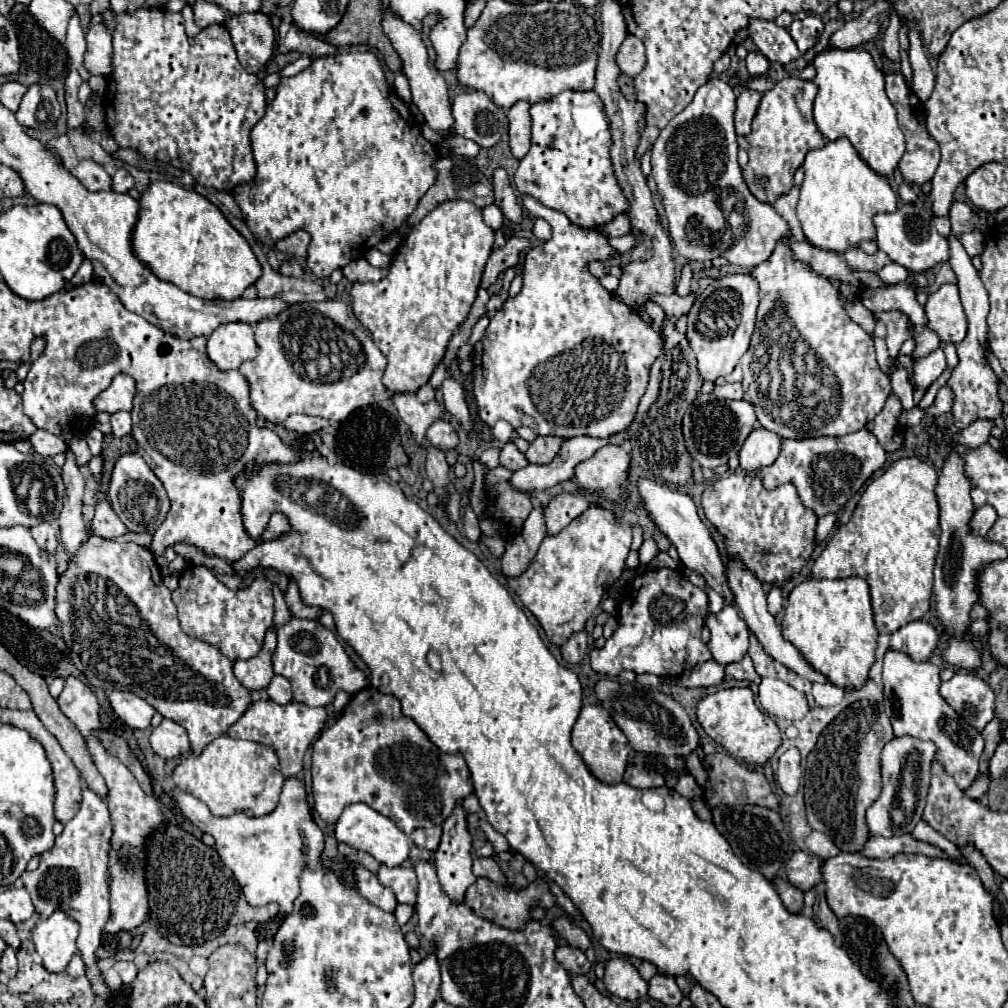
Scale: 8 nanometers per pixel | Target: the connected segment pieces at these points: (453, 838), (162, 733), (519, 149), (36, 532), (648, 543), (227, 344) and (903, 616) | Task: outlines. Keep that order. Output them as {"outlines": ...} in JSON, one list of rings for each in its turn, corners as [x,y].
{"outlines":[[[[458,802],[450,818],[444,822],[442,842],[434,854],[440,888],[454,904],[460,904],[468,886],[476,882],[476,876],[472,874],[470,848],[472,840],[466,828],[466,814],[462,810],[462,802]]],[[[164,720],[158,728],[154,728],[150,736],[150,744],[152,750],[162,758],[176,758],[190,750],[186,730],[174,720]]],[[[516,102],[508,110],[508,122],[510,122],[510,148],[516,158],[524,158],[530,150],[530,130],[532,130],[532,118],[530,118],[530,102]]],[[[40,522],[36,526],[30,528],[30,534],[32,538],[36,540],[36,544],[46,550],[46,552],[56,552],[58,548],[58,536],[56,536],[56,528],[50,524],[50,522]]],[[[644,540],[642,548],[640,548],[640,566],[648,566],[650,560],[658,554],[658,548],[656,548],[656,542],[654,540]]],[[[246,322],[222,324],[208,338],[208,358],[220,370],[238,370],[242,362],[256,356],[254,330]]],[[[918,458],[896,460],[892,466],[886,468],[882,476],[874,478],[866,486],[850,522],[836,528],[834,536],[830,538],[830,542],[826,544],[826,548],[812,566],[814,578],[850,578],[850,576],[864,578],[870,584],[874,622],[880,634],[892,634],[902,624],[910,620],[920,620],[930,608],[932,570],[938,552],[938,536],[940,536],[938,504],[934,494],[936,482],[938,476],[934,468],[920,462]]]]}

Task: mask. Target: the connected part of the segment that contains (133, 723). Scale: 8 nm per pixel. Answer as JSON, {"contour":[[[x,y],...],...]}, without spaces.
{"contour":[[[114,690],[110,694],[110,704],[114,708],[114,712],[130,726],[130,728],[148,728],[150,720],[154,716],[154,708],[138,698],[132,692],[124,692],[124,690]]]}

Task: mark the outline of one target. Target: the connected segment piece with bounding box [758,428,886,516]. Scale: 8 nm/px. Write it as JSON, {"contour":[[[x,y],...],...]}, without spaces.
{"contour":[[[866,428],[846,434],[842,438],[806,438],[806,440],[782,440],[782,452],[772,466],[760,470],[760,478],[768,490],[786,482],[798,488],[804,506],[810,506],[818,516],[838,512],[862,484],[886,462],[886,450],[878,444],[872,432]]]}

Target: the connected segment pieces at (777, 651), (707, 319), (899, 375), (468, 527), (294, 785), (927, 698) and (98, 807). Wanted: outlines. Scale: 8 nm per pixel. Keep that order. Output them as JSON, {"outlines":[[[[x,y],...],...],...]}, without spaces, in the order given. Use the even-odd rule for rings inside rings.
{"outlines":[[[[730,560],[730,562],[728,562],[728,586],[730,586],[730,590],[734,592],[734,604],[740,608],[742,618],[746,620],[748,628],[754,632],[754,636],[758,638],[758,642],[762,644],[764,652],[766,652],[770,658],[778,660],[778,662],[784,664],[788,670],[796,672],[798,676],[802,676],[802,678],[806,678],[806,680],[810,680],[810,682],[820,682],[820,684],[828,684],[828,682],[830,682],[824,674],[820,674],[818,670],[814,670],[790,642],[782,640],[778,620],[776,620],[776,616],[772,616],[772,614],[768,612],[768,608],[766,608],[766,594],[764,594],[762,584],[760,584],[748,570],[744,570],[744,568],[742,568],[742,562],[738,562],[738,560]]],[[[730,274],[714,280],[696,300],[688,312],[688,342],[698,360],[698,372],[704,380],[728,376],[744,352],[756,324],[758,282],[750,274]]],[[[900,356],[902,362],[902,370],[892,370],[892,392],[894,396],[900,398],[900,404],[904,410],[914,408],[914,400],[912,400],[912,392],[914,388],[908,382],[908,368],[910,368],[910,356]]],[[[466,506],[464,512],[464,530],[466,530],[466,538],[468,540],[478,540],[480,538],[480,528],[478,528],[478,516],[474,514],[472,506]]],[[[286,778],[278,806],[270,814],[260,818],[250,818],[244,812],[232,814],[226,818],[216,818],[210,814],[204,802],[200,802],[192,794],[178,788],[174,788],[174,804],[194,826],[214,836],[216,850],[224,866],[230,868],[232,874],[236,876],[246,896],[246,902],[250,906],[264,906],[264,904],[276,902],[282,912],[290,914],[294,900],[300,894],[298,878],[304,868],[304,862],[310,862],[310,866],[314,868],[324,848],[322,832],[310,816],[310,810],[306,804],[306,790],[300,780]],[[302,834],[306,834],[308,838],[308,846],[310,846],[308,856],[302,854]]],[[[888,650],[884,656],[884,708],[896,736],[914,736],[930,740],[936,746],[936,760],[966,790],[978,776],[978,760],[984,750],[982,734],[966,724],[938,694],[940,676],[930,662],[914,662],[904,654]]],[[[82,786],[82,802],[76,816],[64,826],[64,832],[56,838],[54,848],[42,854],[40,866],[34,872],[22,874],[22,882],[42,918],[54,910],[62,910],[80,924],[78,950],[86,962],[86,974],[90,974],[90,982],[94,982],[94,992],[104,998],[108,998],[108,988],[96,968],[96,948],[100,946],[102,928],[110,916],[110,894],[106,890],[106,854],[110,852],[110,836],[112,822],[106,802],[88,786]]]]}

